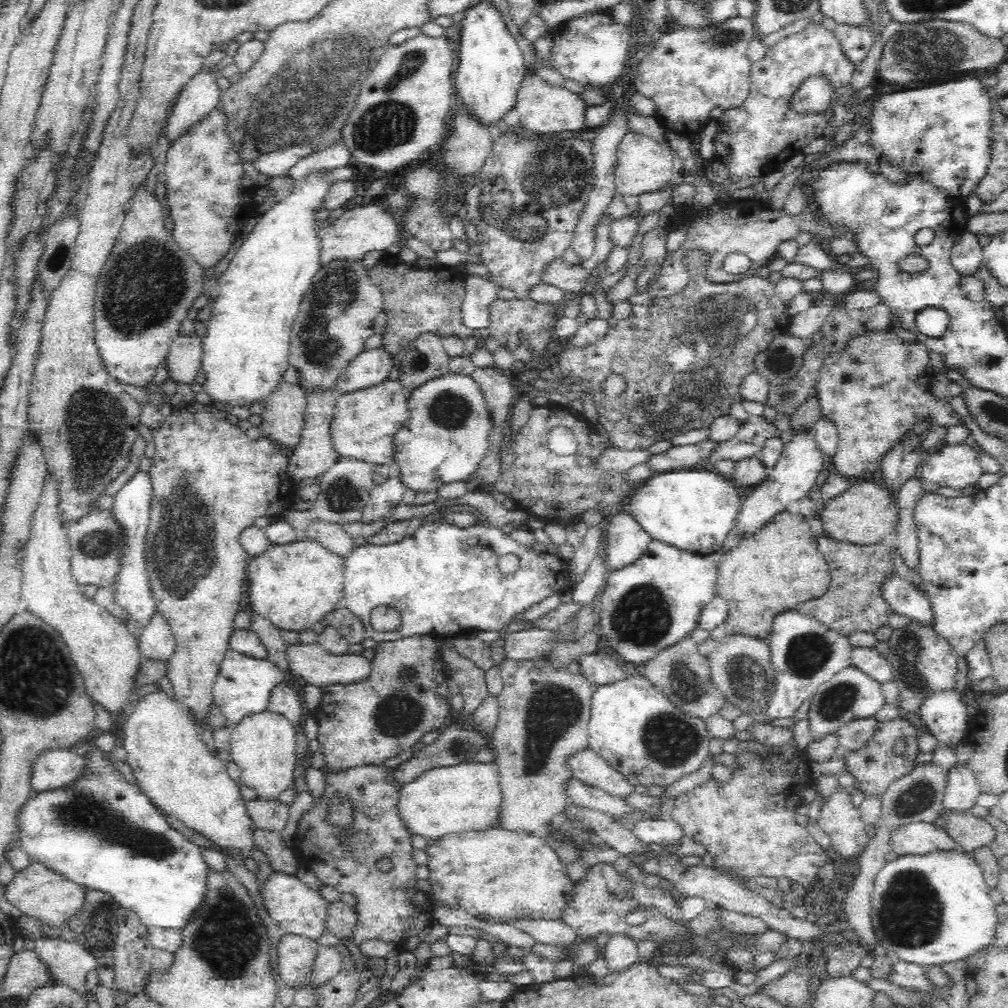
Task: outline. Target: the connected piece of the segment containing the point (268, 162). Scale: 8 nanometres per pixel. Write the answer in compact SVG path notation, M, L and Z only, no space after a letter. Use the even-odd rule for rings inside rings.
M288 146L280 150L274 150L271 154L261 157L254 162L254 168L269 177L287 178L288 170L301 162L304 158L317 152L315 146Z

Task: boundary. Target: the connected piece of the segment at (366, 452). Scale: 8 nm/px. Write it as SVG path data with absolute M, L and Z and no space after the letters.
M400 380L379 382L376 386L336 396L331 423L331 441L339 456L372 465L389 465L393 460L394 435L409 415Z

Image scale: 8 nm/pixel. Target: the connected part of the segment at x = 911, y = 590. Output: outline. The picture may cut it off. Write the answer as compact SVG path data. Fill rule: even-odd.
M894 576L882 586L882 597L897 615L908 617L922 626L933 627L931 604L921 587Z

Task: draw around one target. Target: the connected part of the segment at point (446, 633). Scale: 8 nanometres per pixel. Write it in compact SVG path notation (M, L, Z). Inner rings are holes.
M444 520L424 524L400 543L378 547L367 542L365 546L354 547L343 561L345 571L341 605L360 618L365 638L373 639L376 644L417 635L430 635L438 640L473 631L504 634L508 624L522 621L522 616L532 606L538 606L542 600L554 594L561 595L570 588L567 560L549 552L538 553L532 547L518 543L510 537L510 530L464 529ZM506 554L519 558L518 566L510 574L502 573L498 566L498 558ZM376 606L390 606L398 610L402 615L400 629L395 632L376 632L370 621L371 612Z

